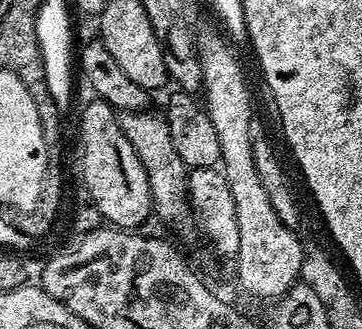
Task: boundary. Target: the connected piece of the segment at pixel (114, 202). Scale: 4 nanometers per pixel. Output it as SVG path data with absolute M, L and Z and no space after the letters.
M90 99L82 109L82 179L80 181L95 207L99 209L103 222L119 229L134 231L142 227L138 225L144 224L149 217L152 217L148 175L144 175L144 167L140 159L136 159L136 151L132 143L128 143L128 135L124 135L120 127L118 113L106 101Z

